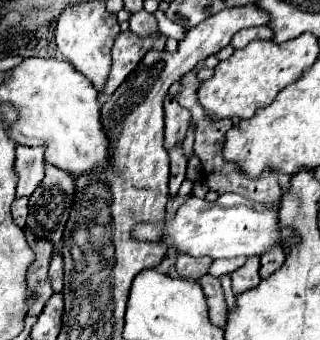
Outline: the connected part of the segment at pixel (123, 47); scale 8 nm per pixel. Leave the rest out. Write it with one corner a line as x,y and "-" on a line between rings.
122,31
116,37
114,49
112,49
112,69
110,69
110,75
106,79
106,85
104,85
102,93
106,97
110,97
120,87
120,83
126,79
126,75
146,55
146,51
164,49
164,41
166,41
164,35
152,37
152,39
140,39
132,31

